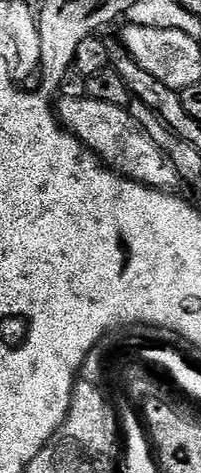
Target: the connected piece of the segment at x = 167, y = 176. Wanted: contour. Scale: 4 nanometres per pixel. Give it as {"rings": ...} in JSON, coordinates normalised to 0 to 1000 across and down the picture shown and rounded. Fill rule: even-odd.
{"rings":[[[333,205],[313,216],[289,216],[284,245],[562,364],[597,366],[652,383],[697,383],[746,400],[851,404],[876,397],[871,389],[896,389],[900,381],[861,345],[647,247],[607,220],[592,224],[552,214],[488,214],[473,205]]]}

